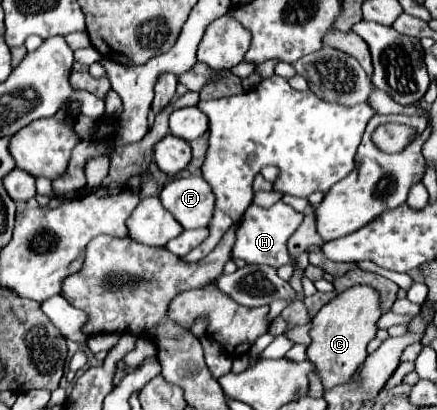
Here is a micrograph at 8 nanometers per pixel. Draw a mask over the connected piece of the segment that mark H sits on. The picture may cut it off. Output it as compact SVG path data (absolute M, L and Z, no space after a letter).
M277 201L275 205L271 205L269 209L263 207L247 207L239 229L237 229L237 239L233 245L233 257L239 257L247 263L255 263L255 265L271 265L275 269L279 269L281 265L293 265L293 257L287 249L287 241L289 237L297 231L297 227L303 221L303 213L295 211L291 205Z

